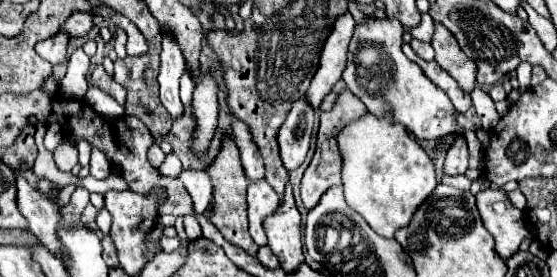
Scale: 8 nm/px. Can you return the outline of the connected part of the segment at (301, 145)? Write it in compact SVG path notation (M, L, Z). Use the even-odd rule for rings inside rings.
M305 99L293 103L285 123L279 129L279 149L281 149L281 161L287 171L297 169L307 153L309 153L309 139L313 131L313 109L305 105Z

